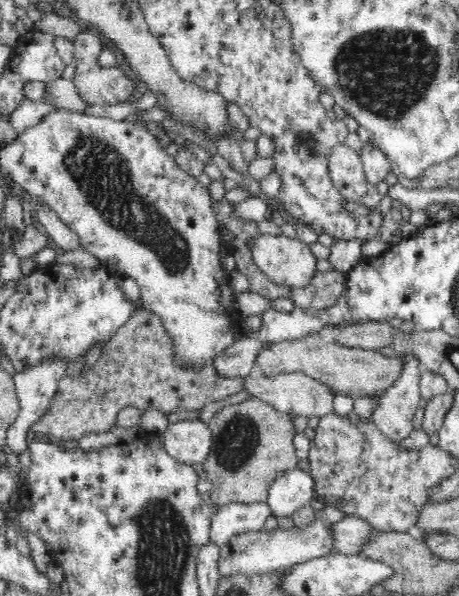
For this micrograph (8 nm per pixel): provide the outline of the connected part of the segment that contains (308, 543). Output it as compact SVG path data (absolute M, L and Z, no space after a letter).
M323 517L317 518L309 527L299 530L276 531L260 530L259 532L233 535L229 542L220 548L219 571L222 577L233 573L247 575L265 574L271 570L286 571L294 566L318 559L336 552L336 535L334 525Z

